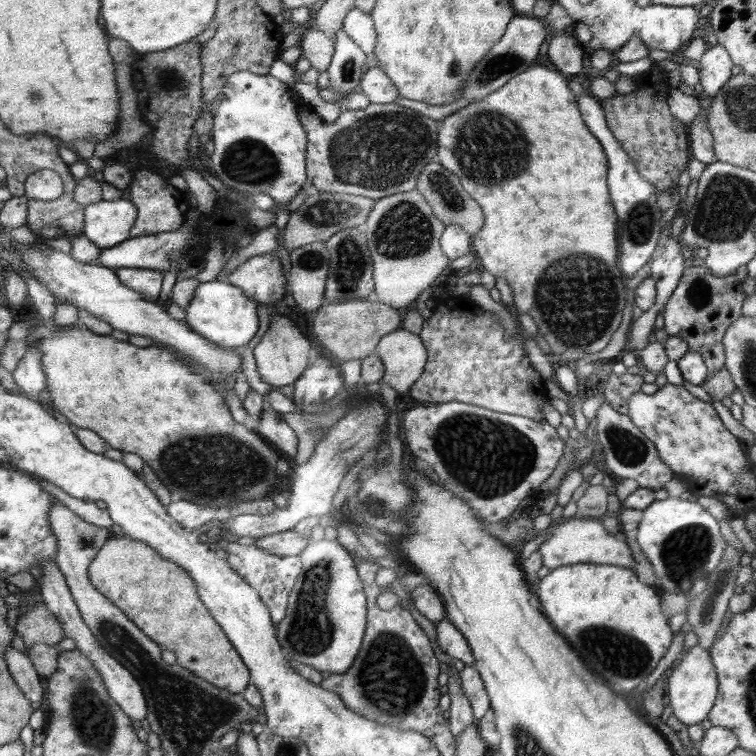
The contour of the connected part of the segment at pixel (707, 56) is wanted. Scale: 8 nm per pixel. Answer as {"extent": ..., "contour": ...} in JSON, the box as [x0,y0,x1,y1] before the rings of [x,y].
{"extent":[699,46,732,100],"contour":[[[723,46],[708,47],[699,63],[699,83],[704,89],[706,100],[713,100],[729,82],[732,74],[732,60]]]}

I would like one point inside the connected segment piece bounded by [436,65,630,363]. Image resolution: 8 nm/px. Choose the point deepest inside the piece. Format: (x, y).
(550, 231)

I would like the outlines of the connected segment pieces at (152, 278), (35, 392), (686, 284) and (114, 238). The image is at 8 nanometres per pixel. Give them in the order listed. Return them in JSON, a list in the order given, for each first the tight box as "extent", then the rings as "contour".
[{"extent":[114,267,164,302],"contour":[[[120,267],[114,268],[114,273],[124,286],[140,293],[144,299],[152,302],[158,300],[164,278],[160,270]]]},{"extent":[11,344,46,399],"contour":[[[29,344],[24,356],[18,361],[16,369],[11,372],[16,386],[25,397],[38,399],[43,390],[46,390],[46,376],[40,362],[40,352],[36,344]]]},{"extent":[664,267,747,373],"contour":[[[692,267],[688,274],[680,277],[677,287],[666,302],[664,330],[670,337],[682,338],[689,350],[702,355],[709,373],[714,373],[725,364],[725,350],[722,344],[725,331],[741,315],[741,308],[747,294],[736,275],[714,276],[708,267]]]},{"extent":[83,196,138,250],"contour":[[[126,196],[116,201],[102,200],[101,202],[90,204],[84,208],[83,234],[101,250],[114,248],[120,242],[130,238],[130,230],[134,226],[134,222],[136,222],[137,214],[138,209]]]}]

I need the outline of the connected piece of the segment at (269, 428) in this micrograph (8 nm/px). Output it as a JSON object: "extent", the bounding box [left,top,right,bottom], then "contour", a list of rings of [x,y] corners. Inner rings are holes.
{"extent":[254,410,298,460],"contour":[[[274,410],[263,411],[257,421],[257,427],[254,431],[270,442],[272,448],[276,450],[281,457],[291,460],[296,456],[298,448],[298,435],[290,427],[280,413]]]}

